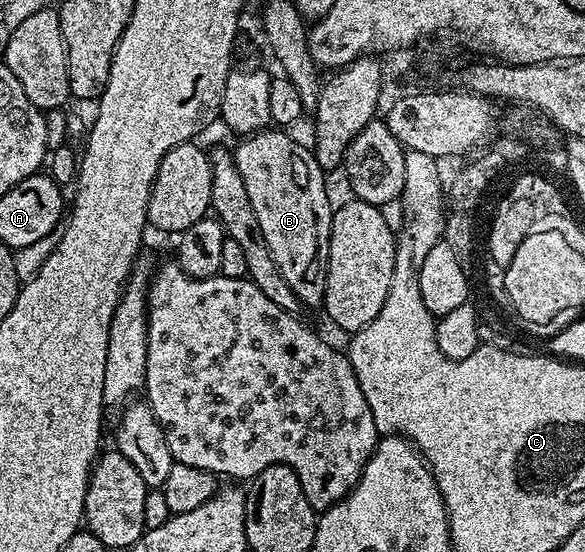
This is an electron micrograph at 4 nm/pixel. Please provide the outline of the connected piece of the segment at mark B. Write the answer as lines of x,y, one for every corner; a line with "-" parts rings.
263,129
245,136
238,148
233,148
235,167
243,178
244,188
252,205
252,212
259,222
264,241
271,251
271,259
276,263
281,277
288,283
301,306
323,306
326,297
326,262
330,248
330,226
334,220
334,211
330,207
330,195
326,192
327,172
316,161
313,150
306,147
282,129

